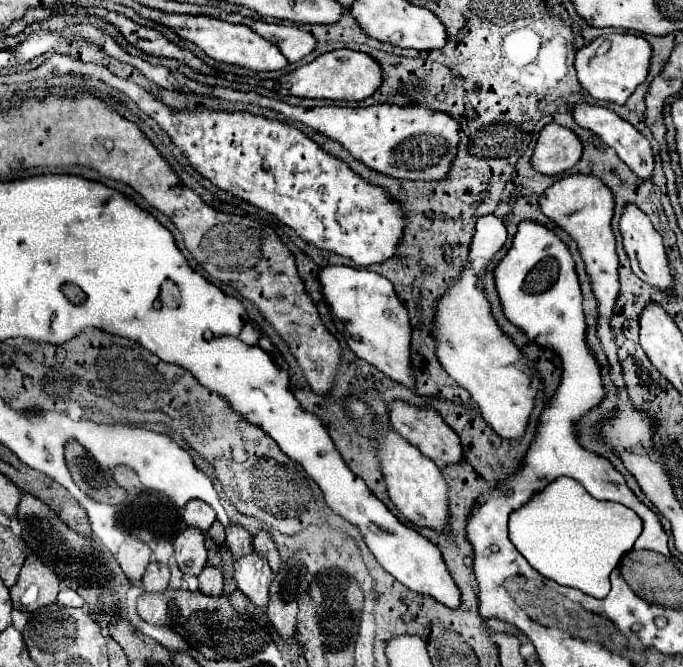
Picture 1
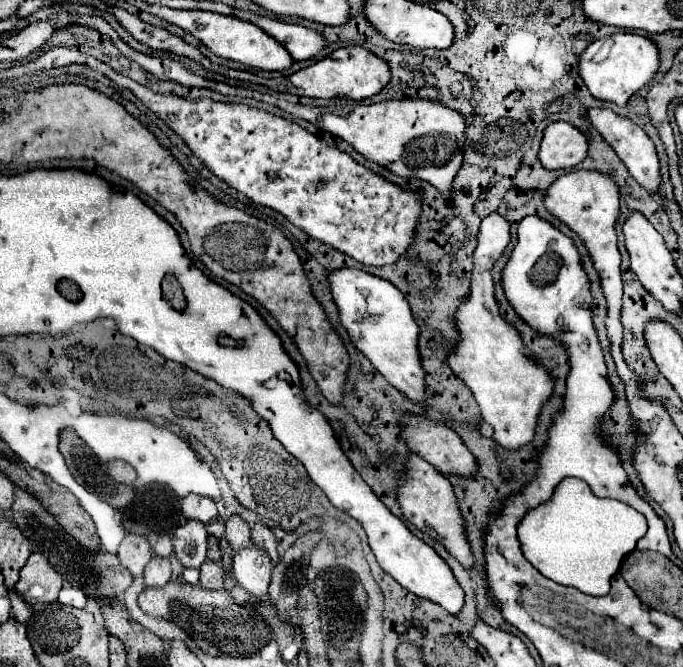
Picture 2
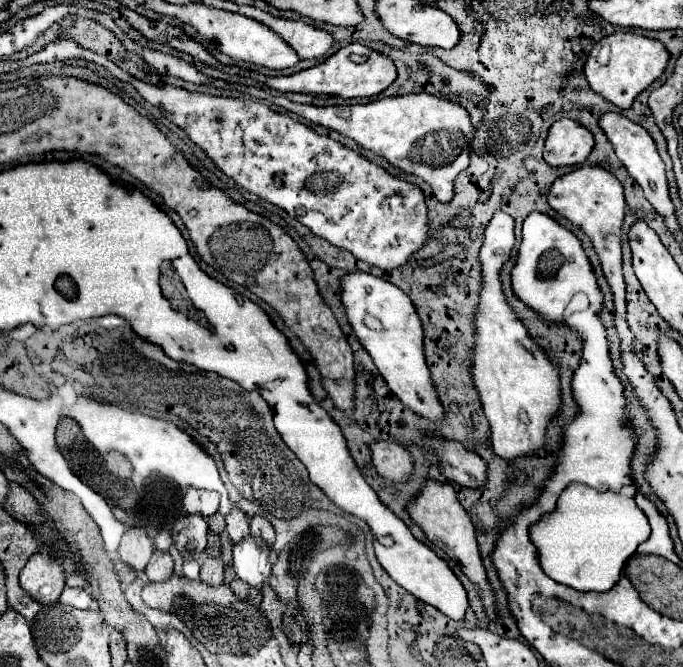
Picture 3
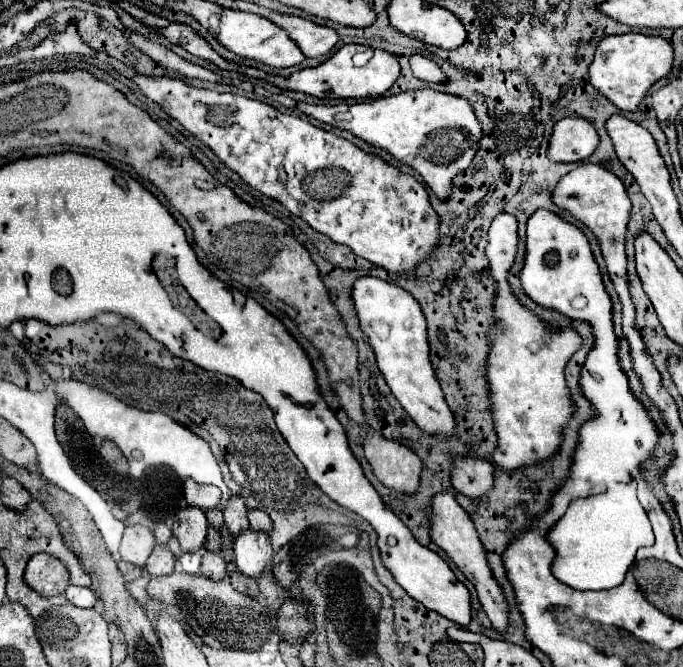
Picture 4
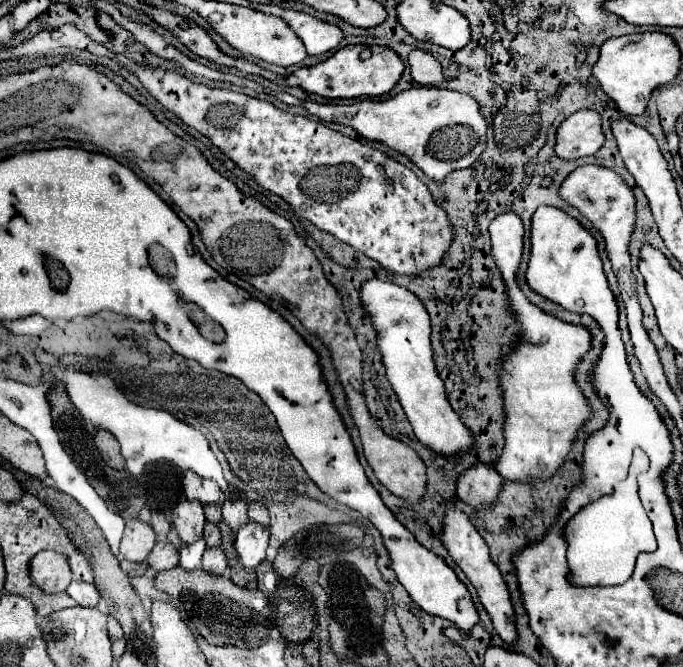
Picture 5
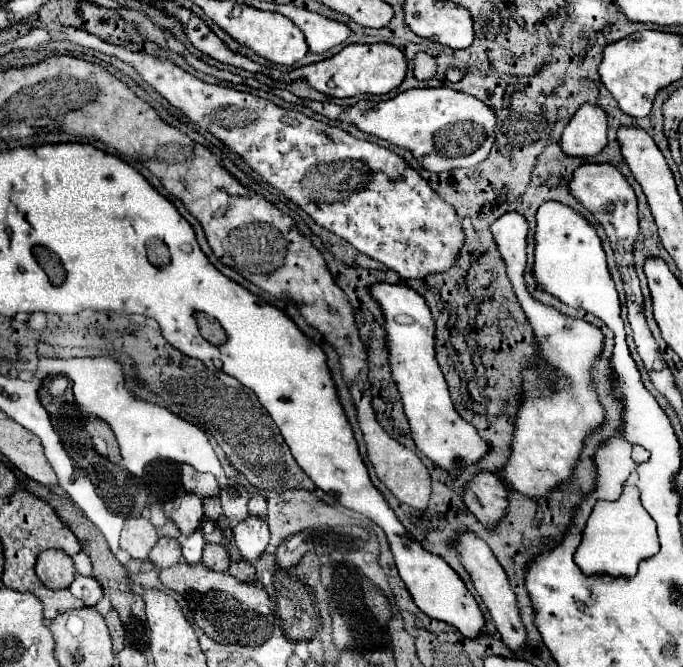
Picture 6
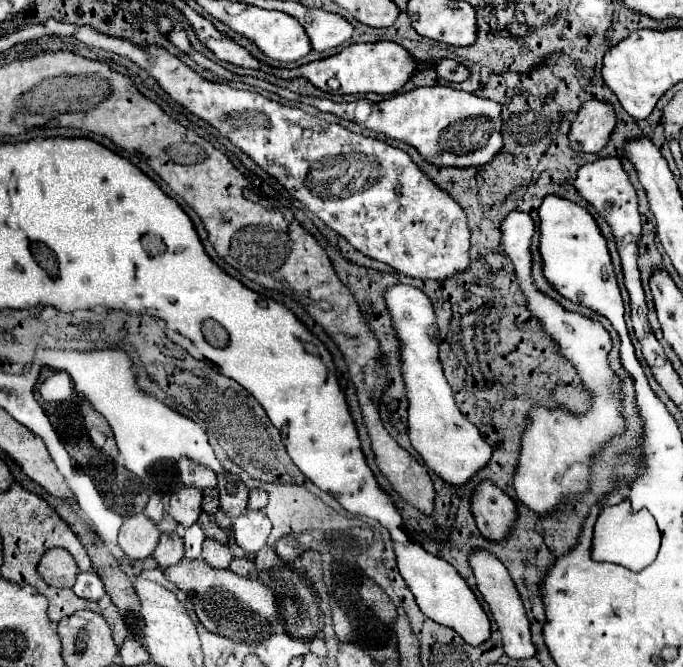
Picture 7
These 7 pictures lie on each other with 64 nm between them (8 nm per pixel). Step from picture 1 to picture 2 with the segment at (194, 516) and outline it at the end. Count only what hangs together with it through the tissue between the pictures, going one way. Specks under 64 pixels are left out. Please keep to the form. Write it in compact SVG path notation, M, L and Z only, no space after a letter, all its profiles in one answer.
M188 494L182 500L182 514L188 520L198 518L200 522L210 522L218 514L218 510L216 510L216 502L212 498L198 496L198 494Z

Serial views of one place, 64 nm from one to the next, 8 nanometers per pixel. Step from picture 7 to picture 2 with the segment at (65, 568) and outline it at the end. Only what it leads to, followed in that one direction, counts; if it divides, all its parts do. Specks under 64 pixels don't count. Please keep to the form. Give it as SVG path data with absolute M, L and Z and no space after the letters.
M30 554L26 566L20 570L20 580L16 584L16 590L18 590L18 594L24 594L34 584L38 584L46 590L44 596L38 600L40 604L54 602L62 588L62 576L54 570L54 566L42 554Z

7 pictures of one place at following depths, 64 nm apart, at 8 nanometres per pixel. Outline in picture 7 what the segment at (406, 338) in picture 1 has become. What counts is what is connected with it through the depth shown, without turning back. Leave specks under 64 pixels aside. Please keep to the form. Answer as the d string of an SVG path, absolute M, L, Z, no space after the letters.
M398 284L388 288L388 310L394 318L394 328L400 336L402 374L408 392L408 430L414 450L422 456L424 464L450 486L464 486L474 478L478 470L488 466L492 448L482 438L480 430L464 418L452 396L452 388L446 382L438 360L438 326L432 300L414 286Z

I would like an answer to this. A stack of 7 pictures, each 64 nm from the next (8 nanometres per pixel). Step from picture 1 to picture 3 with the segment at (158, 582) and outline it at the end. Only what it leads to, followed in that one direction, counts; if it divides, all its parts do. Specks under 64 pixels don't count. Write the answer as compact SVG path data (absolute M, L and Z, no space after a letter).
M156 550L146 566L146 576L150 582L162 582L162 580L168 580L174 572L174 562L170 558L168 552L160 552Z

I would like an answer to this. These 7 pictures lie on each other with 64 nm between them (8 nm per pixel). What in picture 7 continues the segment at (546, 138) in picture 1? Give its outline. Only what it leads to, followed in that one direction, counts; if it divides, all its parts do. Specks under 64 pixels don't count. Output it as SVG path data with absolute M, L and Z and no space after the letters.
M588 100L582 104L576 120L570 128L570 144L572 148L580 148L582 152L600 152L610 134L616 128L616 112L612 104L604 100Z

